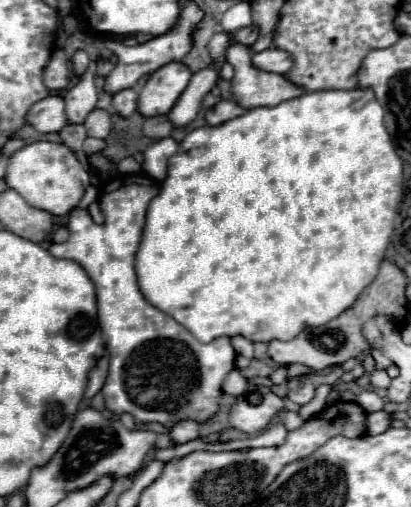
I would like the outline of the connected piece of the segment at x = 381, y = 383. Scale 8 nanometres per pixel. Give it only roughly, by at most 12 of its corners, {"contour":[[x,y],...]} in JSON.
{"contour":[[384,369],[370,373],[374,387],[388,387],[392,379]]}

